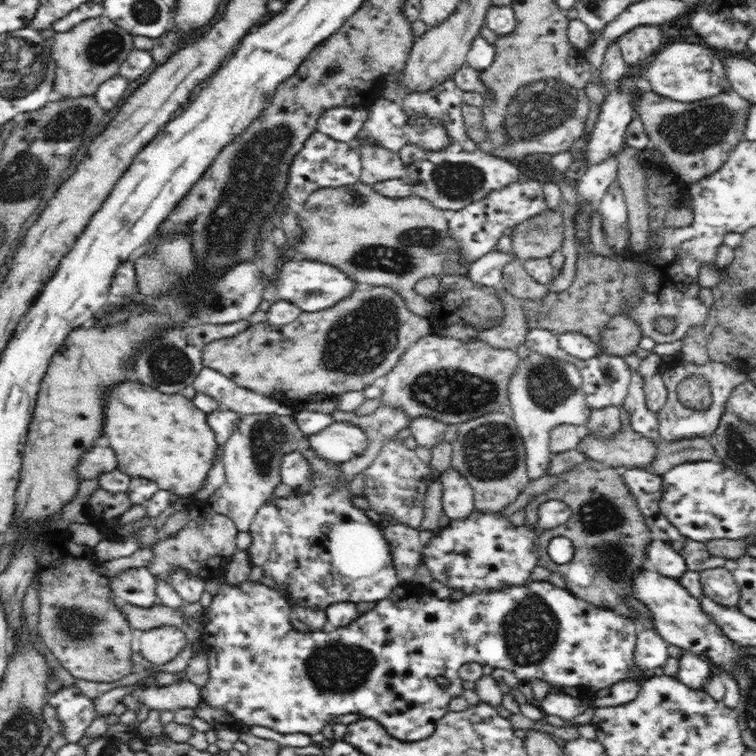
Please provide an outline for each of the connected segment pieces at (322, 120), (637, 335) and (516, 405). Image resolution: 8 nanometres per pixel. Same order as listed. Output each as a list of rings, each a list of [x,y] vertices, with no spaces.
[[[327,108],[316,122],[316,131],[340,142],[352,142],[368,117],[368,108]]]
[[[621,314],[614,315],[609,320],[600,338],[600,352],[623,357],[638,348],[642,333],[640,325],[636,325],[632,317],[625,317],[624,314]]]
[[[530,352],[528,360],[522,366],[516,366],[508,382],[508,398],[512,409],[512,418],[521,435],[527,456],[527,475],[530,480],[546,475],[550,456],[549,435],[555,426],[573,424],[584,426],[588,422],[590,407],[583,393],[583,379],[579,369],[572,363],[552,358],[551,355]]]

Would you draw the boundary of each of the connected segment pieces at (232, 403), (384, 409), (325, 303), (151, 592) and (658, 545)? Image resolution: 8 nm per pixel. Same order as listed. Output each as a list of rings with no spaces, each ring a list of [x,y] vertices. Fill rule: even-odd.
[[[204,367],[193,380],[196,392],[206,394],[220,403],[220,408],[244,414],[294,415],[295,408],[238,386],[232,379],[221,372]]]
[[[380,405],[369,415],[358,416],[354,411],[342,412],[342,410],[334,410],[329,414],[332,415],[334,421],[349,422],[364,429],[368,437],[364,453],[340,463],[340,472],[344,474],[348,482],[356,474],[368,468],[378,456],[384,441],[396,437],[400,431],[409,426],[411,420],[403,410],[384,405]]]
[[[302,259],[284,260],[282,265],[284,265],[284,268],[282,268],[278,282],[274,286],[274,296],[280,301],[292,302],[306,313],[334,306],[342,299],[348,299],[354,290],[359,288],[356,282],[352,282],[352,278],[340,274],[340,270],[336,270],[336,266]]]
[[[147,567],[122,570],[110,580],[112,595],[120,602],[140,608],[160,605],[156,595],[156,578]]]
[[[652,540],[645,551],[648,567],[668,577],[678,579],[686,572],[686,563],[672,545],[661,541]]]

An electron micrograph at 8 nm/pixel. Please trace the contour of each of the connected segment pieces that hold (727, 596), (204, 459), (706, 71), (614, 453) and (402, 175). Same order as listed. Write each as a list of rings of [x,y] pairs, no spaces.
[[[724,567],[700,572],[700,583],[704,595],[726,608],[737,608],[740,593],[732,573]]]
[[[130,379],[116,386],[106,400],[106,424],[104,438],[116,453],[116,466],[131,478],[144,478],[158,483],[162,490],[170,490],[173,496],[196,496],[205,485],[208,472],[216,458],[216,438],[209,429],[206,413],[196,408],[191,399],[181,393],[164,394],[152,386]]]
[[[678,42],[678,44],[666,45],[662,47],[662,52],[658,52],[654,62],[646,64],[640,70],[640,74],[648,80],[654,93],[670,101],[691,103],[704,100],[732,89],[726,78],[726,69],[724,69],[720,56],[712,56],[712,54],[716,52],[700,44]]]
[[[620,432],[612,441],[597,441],[596,438],[582,438],[577,449],[588,459],[597,460],[607,466],[645,468],[655,461],[657,446],[650,439],[640,437],[636,432]]]
[[[363,146],[361,159],[361,181],[366,187],[392,179],[402,179],[408,183],[408,171],[394,151],[378,149],[377,146]]]

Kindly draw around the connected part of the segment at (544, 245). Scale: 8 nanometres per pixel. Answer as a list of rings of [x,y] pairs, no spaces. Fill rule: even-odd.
[[[550,211],[534,218],[530,218],[514,228],[510,228],[511,237],[508,240],[508,246],[511,253],[519,260],[530,258],[549,258],[554,250],[562,248],[564,240],[564,220],[562,214],[558,211]]]

